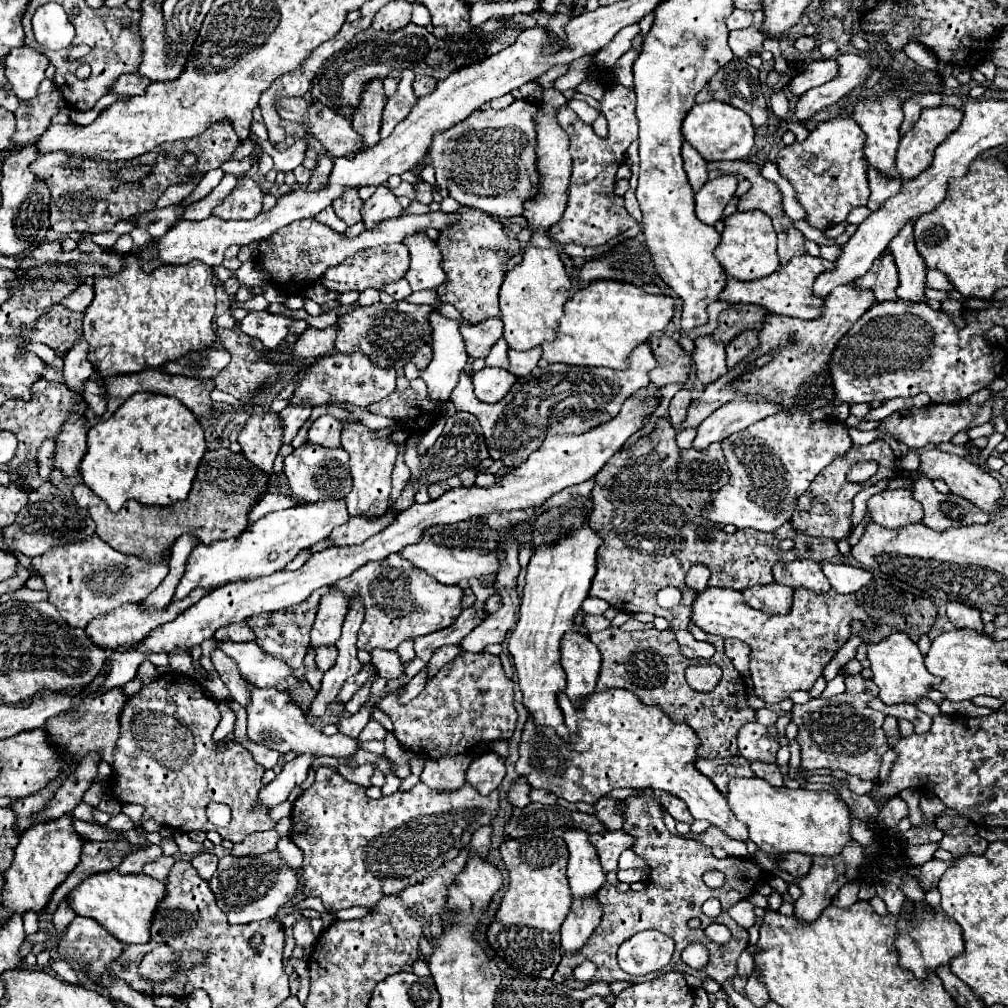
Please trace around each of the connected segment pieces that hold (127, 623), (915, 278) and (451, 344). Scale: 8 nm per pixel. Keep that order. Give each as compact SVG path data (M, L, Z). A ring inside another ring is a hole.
M193 591L193 595L189 595L189 599L181 599L181 603L169 603L169 607L165 607L165 611L141 611L141 603L133 605L133 603L125 603L121 607L117 607L115 611L111 611L109 615L103 615L103 617L97 617L93 619L85 631L87 635L99 645L99 647L105 647L105 649L117 649L119 645L123 643L137 643L141 641L149 631L157 629L159 625L163 623L169 623L173 621L181 611L185 611L187 607L191 607L193 603L197 603L201 597L205 597L209 591Z
M913 223L905 225L901 233L891 241L889 249L893 251L895 265L899 271L899 287L897 297L903 301L913 303L927 303L925 297L925 279L928 268L926 267L917 247L913 241Z
M433 309L429 315L429 325L431 325L431 337L433 337L433 359L425 371L418 370L414 364L407 363L404 367L404 373L407 379L411 380L417 377L423 378L429 389L429 399L431 401L447 401L451 397L451 391L457 387L459 375L465 369L467 363L467 351L465 351L465 341L459 333L459 321L449 319L439 313L439 309Z

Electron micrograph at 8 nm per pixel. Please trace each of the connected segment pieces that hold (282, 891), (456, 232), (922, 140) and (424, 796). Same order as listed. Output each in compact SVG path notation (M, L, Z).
M277 849L257 857L233 857L219 859L219 867L209 879L209 889L217 897L221 909L227 911L229 923L251 923L275 917L277 911L289 903L299 891L297 869L289 867Z
M461 207L461 221L455 223L451 229L443 231L437 239L437 245L443 253L443 269L447 273L449 283L445 283L439 291L443 303L451 303L461 317L469 325L477 325L485 319L499 315L499 287L505 275L505 263L513 255L521 253L519 241L507 237L501 229L501 223L489 217L483 211L473 207Z
M935 107L921 111L917 125L905 133L897 149L897 169L905 179L913 179L923 173L931 161L933 151L947 139L951 131L959 127L963 113L955 107Z
M319 767L315 783L303 791L303 795L293 803L293 827L291 839L303 849L303 893L319 897L323 905L337 913L339 909L363 905L375 909L383 895L399 893L407 885L419 883L433 869L441 867L445 861L455 859L459 851L471 841L473 833L489 825L499 809L499 791L491 795L481 795L477 789L463 785L457 791L433 791L423 783L417 783L407 793L393 793L381 799L365 797L365 789L357 783L345 781L335 769Z

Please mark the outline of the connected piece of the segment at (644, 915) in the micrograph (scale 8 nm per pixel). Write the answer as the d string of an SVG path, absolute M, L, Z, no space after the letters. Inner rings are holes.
M649 795L631 797L631 799L623 801L623 805L625 805L625 809L623 809L623 813L625 813L623 831L635 837L633 851L637 855L641 855L647 863L651 863L647 889L637 893L637 891L621 892L611 885L601 887L599 901L601 901L601 907L603 907L603 919L601 919L599 927L587 939L585 947L581 947L581 951L577 951L577 955L563 955L563 959L561 959L561 963L559 963L559 967L557 967L557 971L555 971L551 981L553 983L561 983L561 985L571 987L571 989L585 987L587 983L579 983L573 977L573 969L577 965L581 965L583 961L593 961L597 965L597 973L595 973L595 977L591 981L607 981L607 983L613 983L613 981L641 983L656 979L661 974L667 973L667 971L679 971L679 973L687 973L687 975L697 975L701 981L705 981L709 977L709 979L713 979L717 983L723 983L725 979L735 977L737 975L737 969L735 969L737 967L737 959L739 959L741 951L749 945L749 935L747 935L747 931L743 927L737 927L737 923L729 917L727 909L733 907L737 901L747 899L757 889L759 883L763 883L763 881L767 881L771 877L771 873L767 869L763 869L755 859L749 859L749 857L747 859L735 859L735 857L717 859L717 857L713 857L711 849L701 845L699 841L675 837L663 825L661 805ZM709 869L717 869L717 871L725 873L725 885L721 889L717 889L717 891L709 889L703 883L703 873L709 871ZM711 897L717 897L721 901L721 905L723 905L723 911L721 911L721 915L717 919L709 919L701 911L701 905L707 899L711 899ZM691 917L699 917L703 921L701 929L689 929L687 927L687 921ZM711 923L723 923L723 925L729 927L733 937L731 937L731 941L727 945L718 945L707 938L705 927L711 925ZM645 929L659 929L661 933L669 935L675 941L673 963L669 963L663 971L651 972L645 977L629 975L629 973L621 971L621 967L617 963L617 949L619 949L619 945L625 939L629 939L631 935L635 935L639 931L645 931ZM693 942L703 943L709 950L709 963L707 963L707 967L703 971L693 971L691 967L687 967L681 961L681 951L685 949L685 945Z

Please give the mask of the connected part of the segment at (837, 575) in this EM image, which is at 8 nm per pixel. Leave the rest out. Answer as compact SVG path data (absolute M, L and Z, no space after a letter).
M825 563L823 573L837 593L857 593L861 587L865 587L873 579L873 575L869 571L851 567L851 565Z

